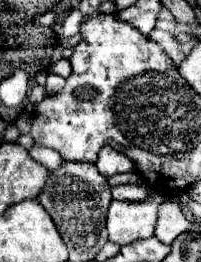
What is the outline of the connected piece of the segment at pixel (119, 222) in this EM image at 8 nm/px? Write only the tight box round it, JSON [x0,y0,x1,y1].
[106,190,168,246]

